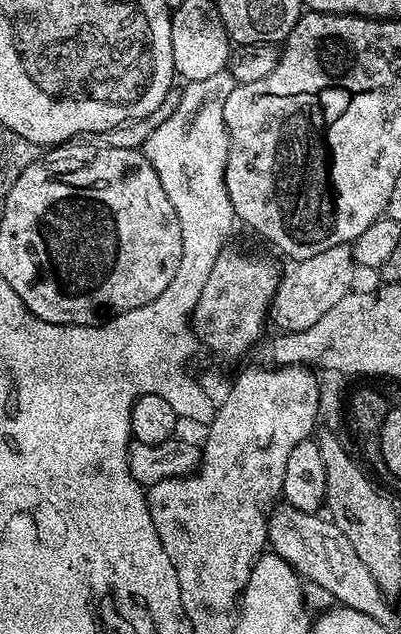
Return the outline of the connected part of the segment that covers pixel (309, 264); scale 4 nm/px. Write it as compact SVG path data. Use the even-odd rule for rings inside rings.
M350 244L337 245L326 252L317 253L313 257L298 260L284 270L281 282L274 293L271 306L271 319L277 322L282 332L311 329L327 309L332 309L348 291L354 290L353 277L357 266Z

